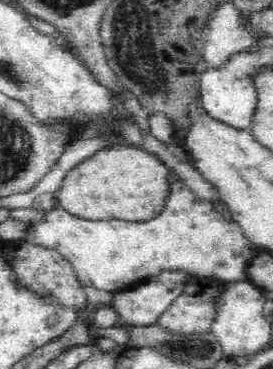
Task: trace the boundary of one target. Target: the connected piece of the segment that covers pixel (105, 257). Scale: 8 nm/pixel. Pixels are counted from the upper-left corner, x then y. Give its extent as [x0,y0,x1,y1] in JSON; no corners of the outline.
[25,179,254,294]

